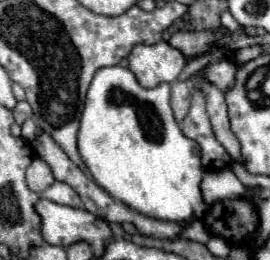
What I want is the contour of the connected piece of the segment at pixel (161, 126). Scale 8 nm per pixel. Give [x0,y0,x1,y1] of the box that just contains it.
[78,65,208,221]

